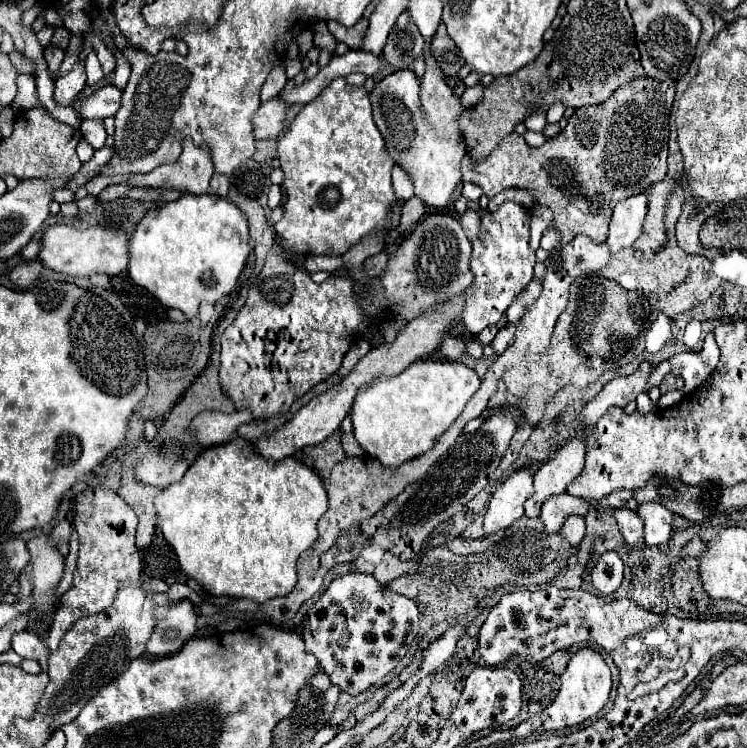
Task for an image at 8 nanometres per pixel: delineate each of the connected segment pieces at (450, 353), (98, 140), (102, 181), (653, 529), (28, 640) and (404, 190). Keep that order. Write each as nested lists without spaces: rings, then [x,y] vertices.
[[[449,333],[449,335],[443,337],[443,341],[441,341],[441,345],[439,345],[439,351],[441,351],[447,359],[457,361],[457,359],[461,357],[461,353],[465,353],[465,343]]]
[[[95,119],[95,121],[89,121],[89,123],[91,123],[91,125],[83,125],[83,137],[85,137],[95,149],[101,149],[101,147],[105,145],[105,139],[107,139],[103,121],[101,121],[101,119]]]
[[[97,175],[97,177],[93,177],[87,185],[85,185],[85,189],[87,189],[87,193],[89,195],[99,195],[107,185],[113,185],[113,183],[123,183],[127,177],[105,177],[105,175]]]
[[[649,501],[649,503],[641,503],[637,507],[637,515],[643,519],[643,535],[645,535],[645,543],[647,545],[661,545],[667,543],[671,533],[673,533],[673,513],[669,509],[665,509],[661,503],[657,501]]]
[[[19,631],[17,635],[13,635],[13,641],[11,641],[11,647],[17,655],[21,655],[23,659],[35,659],[35,661],[41,661],[41,657],[49,655],[49,649],[45,647],[45,643],[29,633],[29,631]]]
[[[399,165],[393,167],[393,189],[401,201],[407,201],[413,195],[413,183],[411,183],[409,175],[405,173],[405,169]]]

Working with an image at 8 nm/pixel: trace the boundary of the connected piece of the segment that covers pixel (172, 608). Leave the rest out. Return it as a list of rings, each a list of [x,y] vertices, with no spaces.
[[[179,601],[173,605],[157,607],[157,625],[153,629],[153,635],[149,637],[149,643],[145,645],[151,655],[165,657],[177,653],[187,639],[195,633],[197,615],[191,601]]]

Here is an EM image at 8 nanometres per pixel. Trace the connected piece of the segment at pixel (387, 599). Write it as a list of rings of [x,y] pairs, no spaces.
[[[347,573],[327,587],[309,611],[303,641],[341,691],[359,695],[387,677],[405,657],[419,631],[419,609],[413,599],[381,585],[373,575]]]

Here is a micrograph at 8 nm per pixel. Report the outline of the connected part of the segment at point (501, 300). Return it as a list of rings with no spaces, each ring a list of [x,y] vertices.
[[[505,201],[497,211],[481,217],[479,235],[473,241],[473,255],[469,263],[475,279],[465,289],[463,323],[469,333],[479,335],[487,325],[495,325],[505,315],[505,309],[517,293],[533,279],[535,251],[529,247],[529,223],[531,211],[515,201]]]

